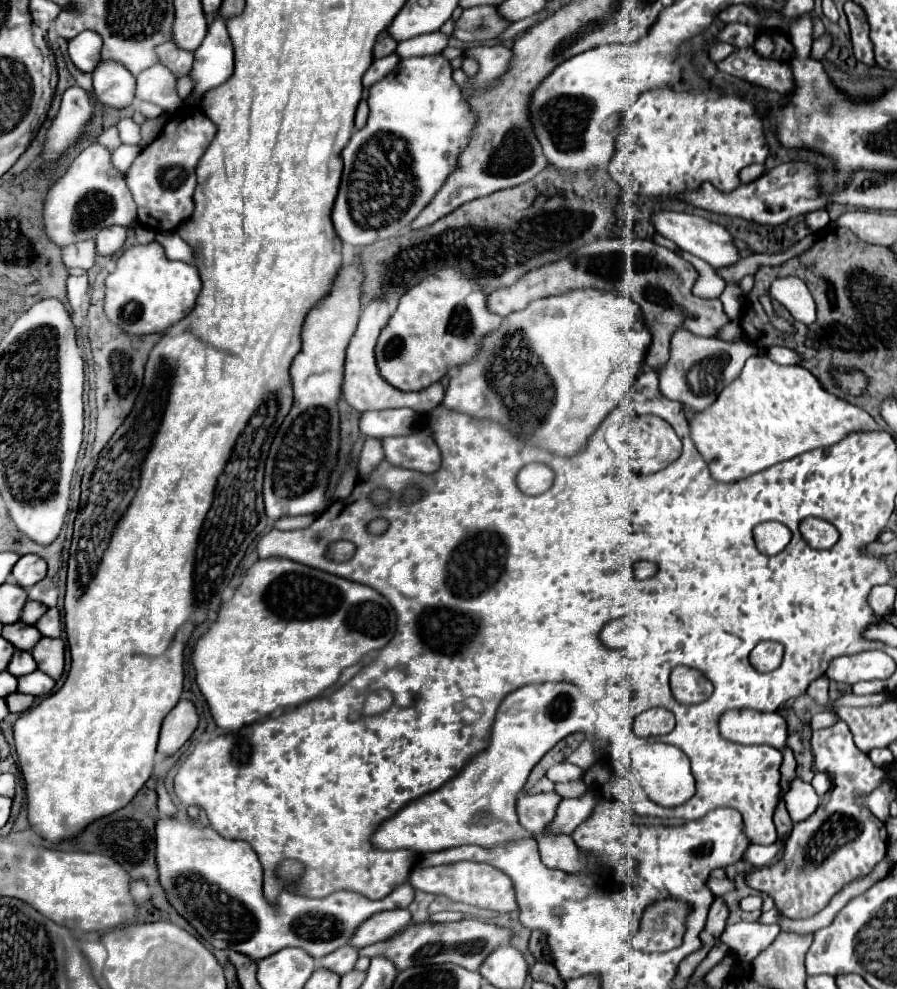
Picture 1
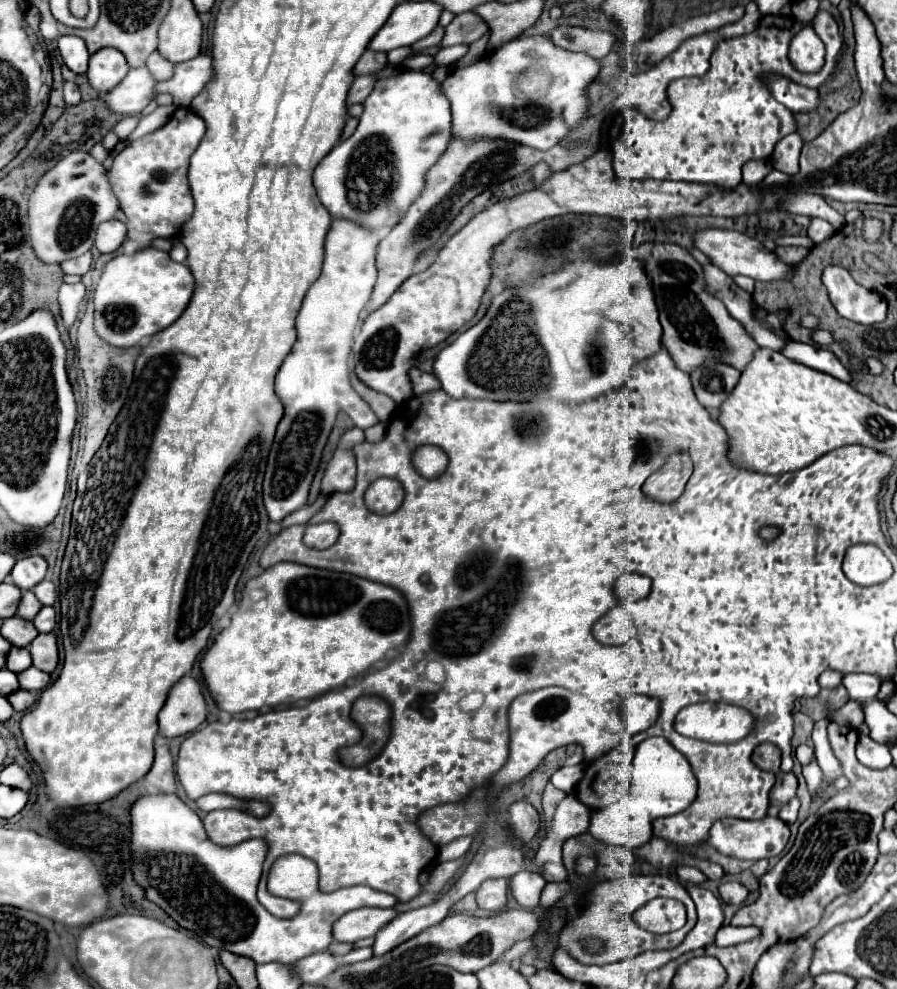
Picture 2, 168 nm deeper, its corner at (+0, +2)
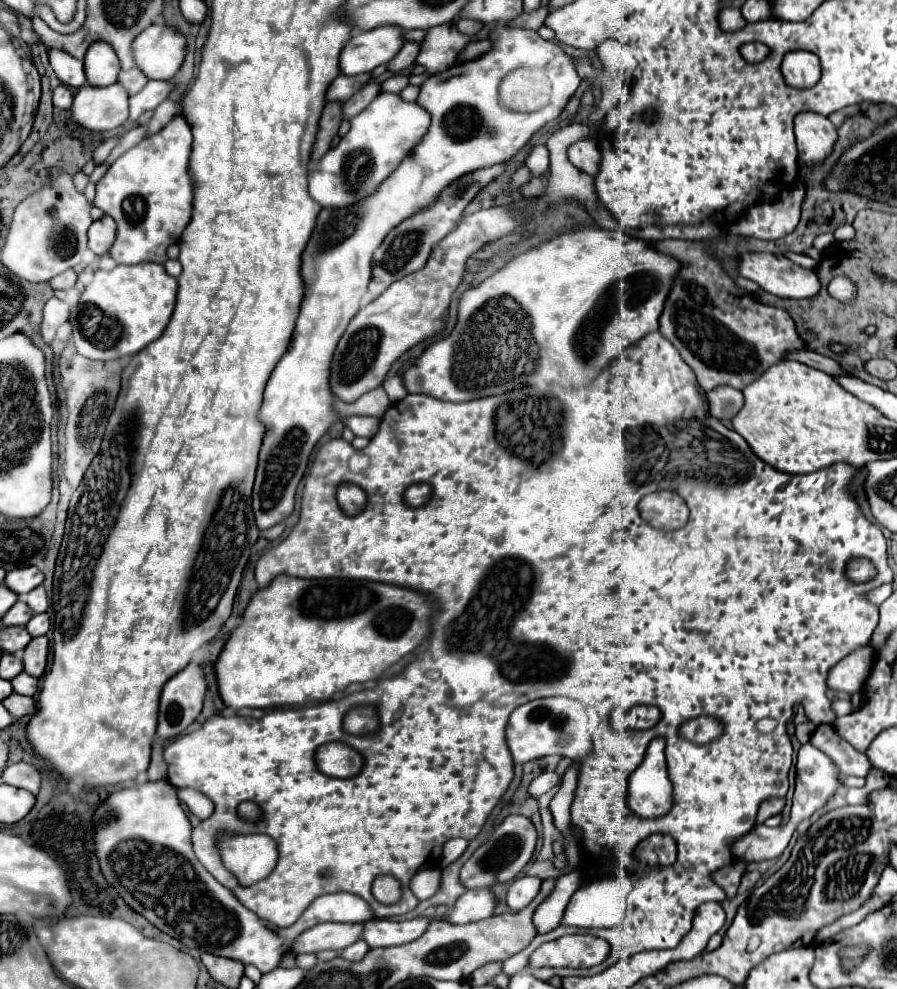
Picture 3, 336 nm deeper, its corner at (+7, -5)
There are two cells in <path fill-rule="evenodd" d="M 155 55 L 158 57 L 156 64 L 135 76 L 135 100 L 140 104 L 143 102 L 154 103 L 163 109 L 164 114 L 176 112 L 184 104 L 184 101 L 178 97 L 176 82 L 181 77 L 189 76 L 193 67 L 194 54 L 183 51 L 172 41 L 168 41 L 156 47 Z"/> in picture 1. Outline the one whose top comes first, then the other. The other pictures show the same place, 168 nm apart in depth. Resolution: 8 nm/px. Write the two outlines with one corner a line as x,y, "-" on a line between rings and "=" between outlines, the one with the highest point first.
168,41
156,47
155,55
158,57
157,62
167,67
175,78
181,79
181,77
189,76
193,67
193,52
183,51
172,41
=
156,62
135,76
135,100
142,104
150,102
163,109
164,114
176,112
184,101
176,91
177,78
167,67

